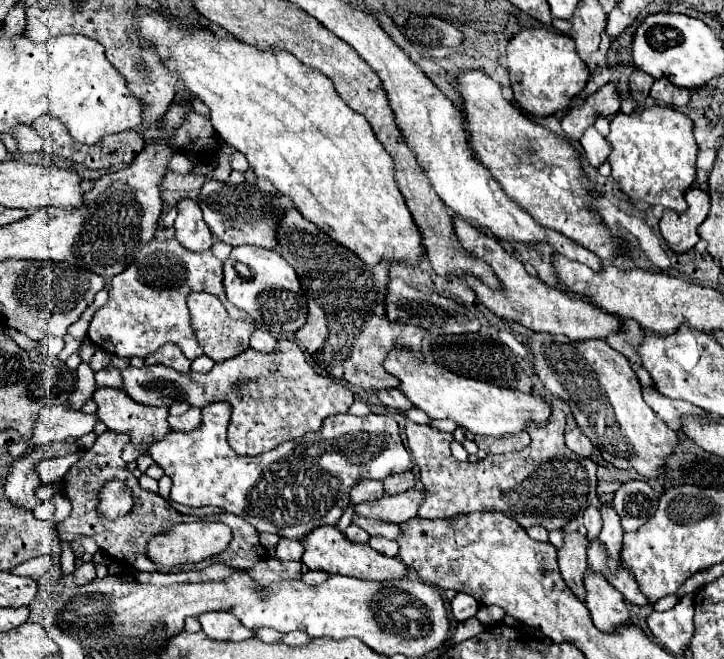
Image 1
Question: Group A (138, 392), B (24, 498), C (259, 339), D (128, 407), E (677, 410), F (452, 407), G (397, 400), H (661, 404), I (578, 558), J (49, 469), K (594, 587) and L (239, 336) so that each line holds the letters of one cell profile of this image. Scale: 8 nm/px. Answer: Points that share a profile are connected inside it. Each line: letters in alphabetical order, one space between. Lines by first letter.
A
B
C
D
E H
F
G
I
J
K
L

